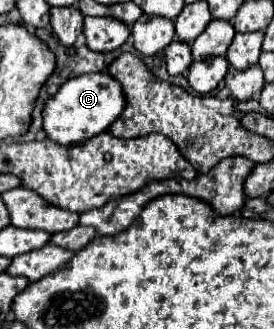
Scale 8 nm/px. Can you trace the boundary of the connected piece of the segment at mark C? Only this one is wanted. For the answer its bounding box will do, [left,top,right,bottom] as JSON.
[43,72,125,144]

